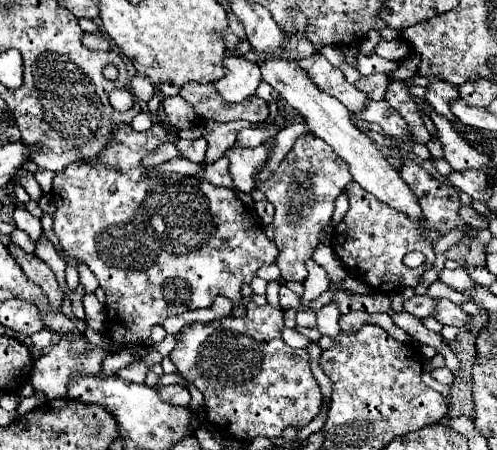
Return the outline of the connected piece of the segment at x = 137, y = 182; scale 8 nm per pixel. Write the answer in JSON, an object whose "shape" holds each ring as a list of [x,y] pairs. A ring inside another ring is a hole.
{"shape":[[[154,122],[146,132],[136,132],[130,124],[114,124],[112,140],[96,156],[100,160],[98,164],[76,162],[54,176],[54,234],[62,246],[60,258],[66,266],[74,268],[86,264],[96,274],[100,288],[106,292],[108,324],[104,336],[108,344],[92,344],[84,354],[74,354],[70,350],[70,340],[64,336],[46,354],[36,358],[30,384],[48,400],[66,398],[68,382],[76,374],[98,374],[102,360],[110,352],[146,344],[152,326],[162,324],[170,316],[186,310],[208,308],[216,296],[228,296],[234,304],[242,304],[242,284],[250,284],[258,268],[270,266],[276,258],[276,246],[266,238],[262,220],[252,208],[242,204],[232,190],[212,186],[210,182],[194,176],[154,174],[154,168],[142,166],[144,156],[168,142],[168,136],[170,130],[166,122]]]}

